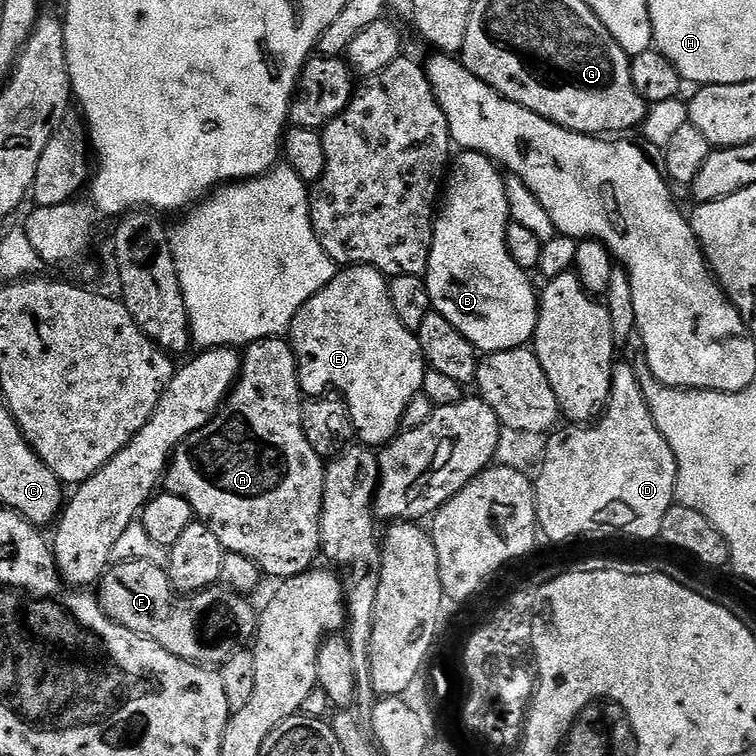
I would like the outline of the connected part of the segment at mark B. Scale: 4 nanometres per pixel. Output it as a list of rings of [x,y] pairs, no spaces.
[[[480,152],[459,153],[460,157],[453,159],[450,164],[450,171],[446,176],[446,187],[442,192],[442,207],[435,217],[432,225],[432,245],[428,247],[428,271],[426,273],[426,283],[428,294],[431,300],[431,307],[439,316],[446,318],[450,326],[454,326],[470,343],[476,347],[477,353],[487,354],[489,352],[501,352],[511,348],[523,348],[533,339],[536,333],[536,317],[538,315],[538,292],[532,289],[532,284],[528,281],[529,273],[514,262],[514,258],[508,253],[508,241],[506,239],[506,225],[510,220],[510,205],[506,195],[506,188],[500,185],[501,173],[497,165],[483,156]]]

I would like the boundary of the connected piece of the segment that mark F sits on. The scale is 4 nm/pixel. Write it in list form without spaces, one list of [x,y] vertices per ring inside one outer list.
[[[126,559],[113,563],[100,577],[98,581],[100,608],[118,626],[162,646],[162,650],[166,650],[174,658],[201,666],[223,664],[255,637],[258,612],[255,607],[252,609],[244,601],[246,599],[241,593],[227,586],[213,586],[203,588],[201,592],[181,594],[173,588],[167,571],[158,565],[160,564],[150,560]]]

